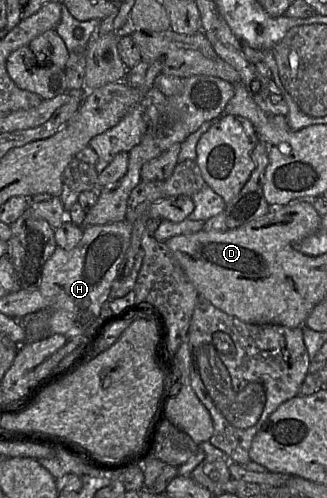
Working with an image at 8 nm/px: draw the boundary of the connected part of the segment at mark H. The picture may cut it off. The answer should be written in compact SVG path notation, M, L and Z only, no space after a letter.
M125 220L83 228L83 237L73 249L65 250L57 246L43 267L39 287L40 292L51 300L49 335L83 334L101 315L101 308L110 299L113 282L130 241L131 228Z

